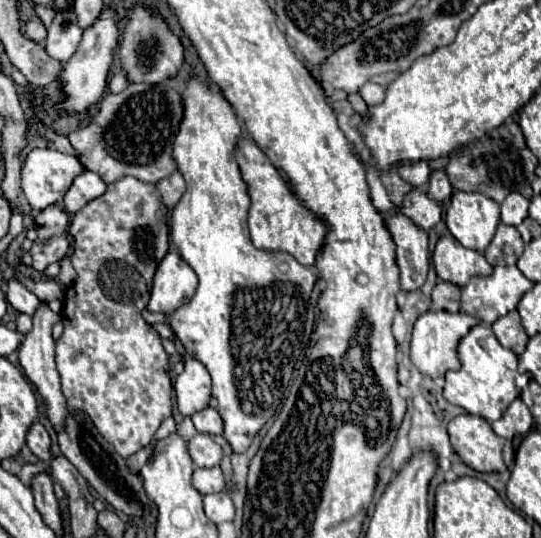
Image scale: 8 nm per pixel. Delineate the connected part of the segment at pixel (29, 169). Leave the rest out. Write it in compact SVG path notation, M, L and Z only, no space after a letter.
M38 147L32 149L22 165L22 193L28 201L28 205L36 211L46 209L48 205L54 205L60 197L64 197L64 193L68 191L68 187L72 185L72 179L82 171L82 163L72 157L72 155L64 155L56 149L50 147Z

